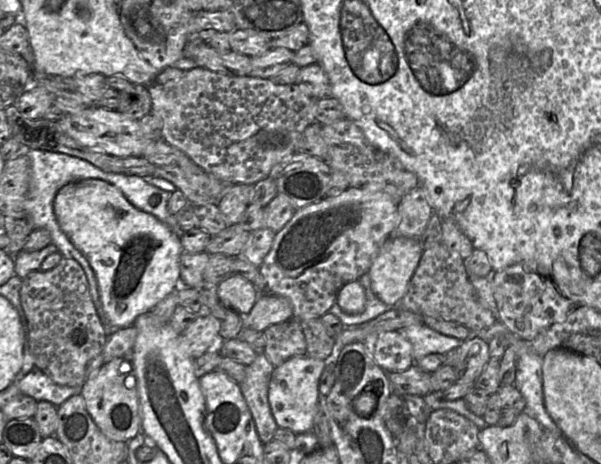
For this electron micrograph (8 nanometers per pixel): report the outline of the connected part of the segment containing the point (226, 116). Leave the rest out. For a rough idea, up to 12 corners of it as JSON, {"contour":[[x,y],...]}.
{"contour":[[195,67],[147,86],[159,136],[227,184],[316,122],[296,84]]}

